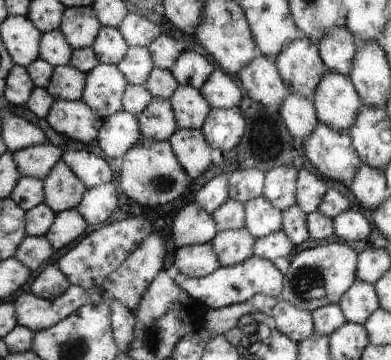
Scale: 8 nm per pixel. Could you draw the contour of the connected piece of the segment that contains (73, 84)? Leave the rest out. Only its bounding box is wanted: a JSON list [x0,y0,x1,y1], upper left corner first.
[47,64,87,100]

